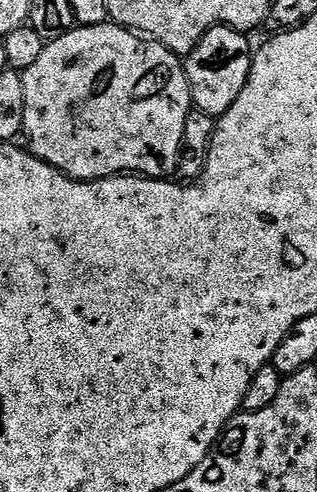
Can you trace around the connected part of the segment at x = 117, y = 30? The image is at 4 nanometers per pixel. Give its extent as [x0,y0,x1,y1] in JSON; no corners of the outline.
[23,21,194,179]

